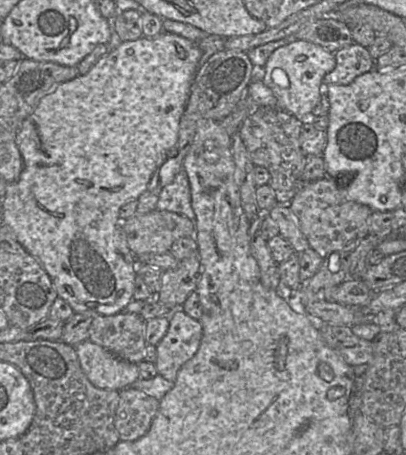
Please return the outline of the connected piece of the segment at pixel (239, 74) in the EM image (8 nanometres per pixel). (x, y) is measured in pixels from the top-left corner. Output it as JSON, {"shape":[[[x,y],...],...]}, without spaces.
{"shape":[[[223,49],[214,53],[203,66],[198,68],[190,88],[186,109],[180,119],[178,142],[168,152],[161,167],[154,172],[147,190],[139,196],[135,215],[147,214],[155,210],[162,188],[171,183],[176,174],[184,169],[183,161],[193,143],[198,121],[212,119],[223,122],[246,97],[247,87],[252,81],[253,67],[246,52]]]}

